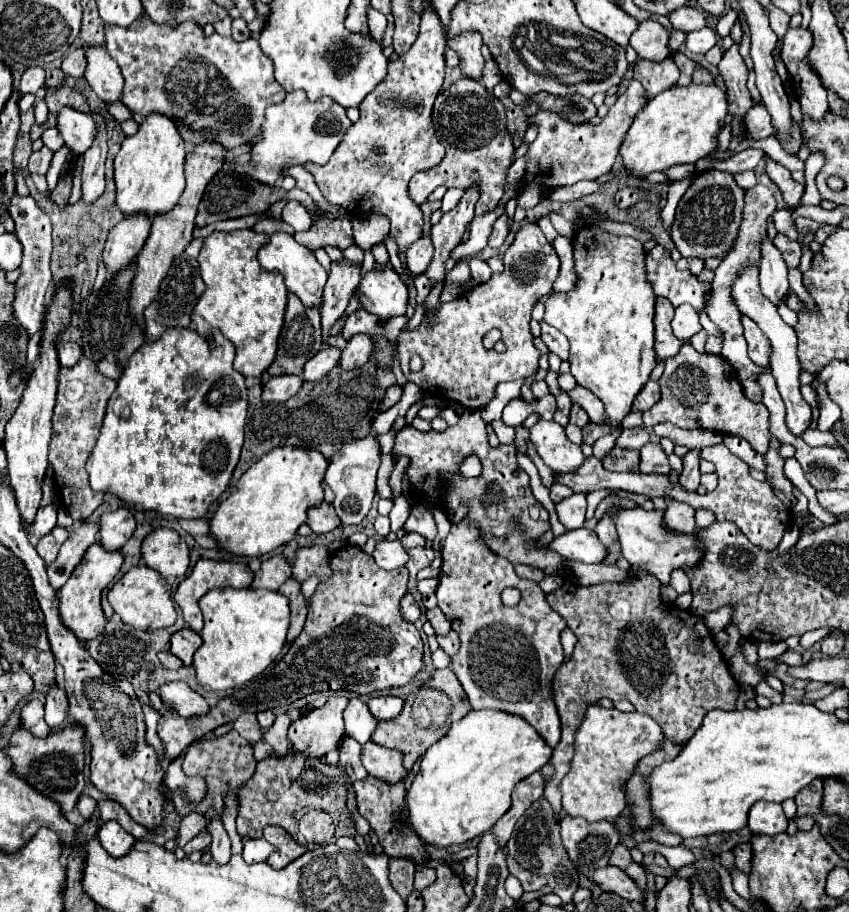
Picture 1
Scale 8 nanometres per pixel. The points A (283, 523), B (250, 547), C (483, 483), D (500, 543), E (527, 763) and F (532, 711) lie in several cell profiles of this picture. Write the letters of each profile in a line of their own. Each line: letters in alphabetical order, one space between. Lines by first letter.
A B
C D
E
F

